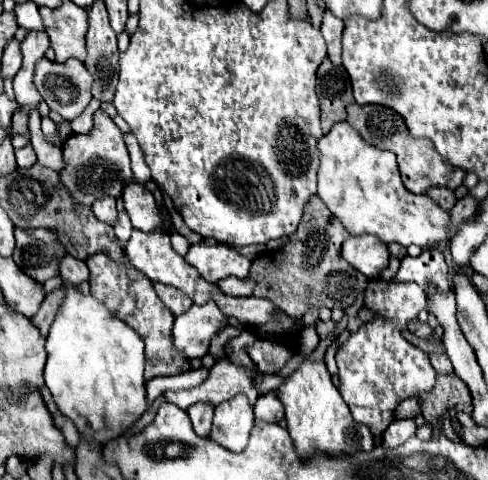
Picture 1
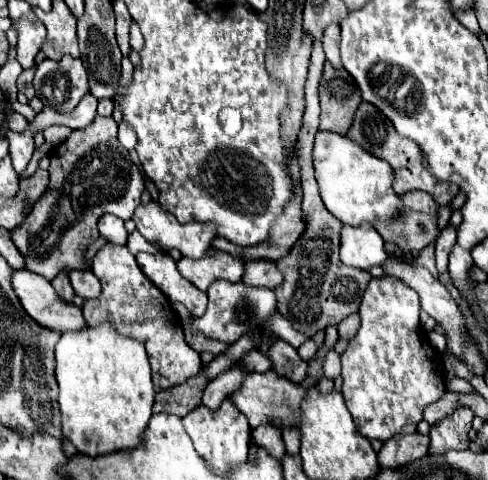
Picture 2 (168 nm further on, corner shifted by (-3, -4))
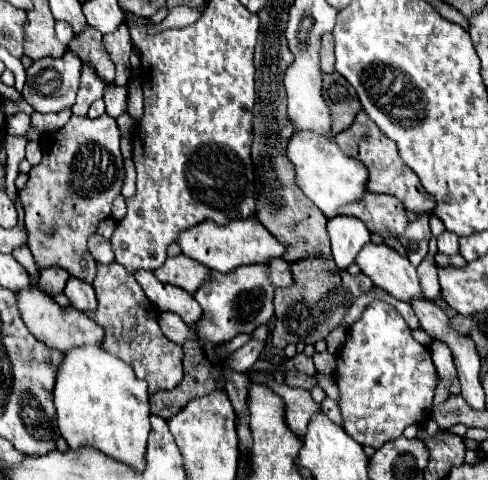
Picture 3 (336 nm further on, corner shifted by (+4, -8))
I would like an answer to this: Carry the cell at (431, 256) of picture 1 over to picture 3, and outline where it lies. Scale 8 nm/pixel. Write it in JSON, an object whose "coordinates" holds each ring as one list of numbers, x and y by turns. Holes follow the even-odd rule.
{"coordinates":[[421,214,417,220,409,222,409,228,397,238,405,246,405,252,407,252,407,258,411,260,411,264,419,266,427,254,427,242,431,238,429,214]]}

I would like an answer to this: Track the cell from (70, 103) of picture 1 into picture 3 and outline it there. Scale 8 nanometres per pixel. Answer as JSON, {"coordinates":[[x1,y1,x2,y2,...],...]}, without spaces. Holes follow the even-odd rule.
{"coordinates":[[69,50,61,58,51,58,51,56,41,58,27,68,23,98,41,114,71,108,75,104,75,96,79,88,79,70,81,70,81,60,79,56,73,56,73,52]]}

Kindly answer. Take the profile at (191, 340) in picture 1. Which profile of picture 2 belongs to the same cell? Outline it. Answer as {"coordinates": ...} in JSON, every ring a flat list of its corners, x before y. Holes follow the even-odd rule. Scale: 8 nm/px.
{"coordinates":[[216,280,208,288,208,308,200,318,192,318,190,328,192,332,200,332,206,338,222,340,222,342,236,342,248,330,260,328,260,322,276,310,276,296,268,288,246,288,240,282,232,284,226,280]]}

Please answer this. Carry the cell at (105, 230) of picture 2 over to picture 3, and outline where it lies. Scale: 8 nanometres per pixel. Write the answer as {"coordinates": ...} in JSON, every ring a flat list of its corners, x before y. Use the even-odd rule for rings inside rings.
{"coordinates":[[93,234,93,236,89,238,89,252,91,252,91,256,95,258,95,262,99,262,99,264,111,264,111,262,113,262,111,242,105,240,105,238,99,236,99,234]]}

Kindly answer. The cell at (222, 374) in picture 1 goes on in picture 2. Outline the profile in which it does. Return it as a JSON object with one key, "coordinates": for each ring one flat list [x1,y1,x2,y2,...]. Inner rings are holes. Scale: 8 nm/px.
{"coordinates":[[272,370,264,372,264,374,258,374,258,372,252,372,248,374,240,388,236,392,232,392,232,396,228,396,228,400,232,400,232,404,244,412,244,416,248,418,250,426,256,428,258,424,264,424,264,422,272,422,272,424,278,424,278,428,286,428,286,426,296,426,298,422,298,412,300,412,300,402,304,398,304,390,298,386,298,384,292,384,290,380,274,374]]}

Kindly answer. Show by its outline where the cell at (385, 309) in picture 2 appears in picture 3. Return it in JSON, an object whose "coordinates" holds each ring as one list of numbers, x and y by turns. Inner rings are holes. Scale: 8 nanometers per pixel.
{"coordinates":[[375,300,371,306,365,308,363,316,347,330,347,340,337,356,335,382,341,394,339,408,343,414,343,430,361,446,373,446,377,450,385,442,399,438,407,426,419,426,429,418,439,378,431,360,431,350,413,340,411,328,393,306]]}

